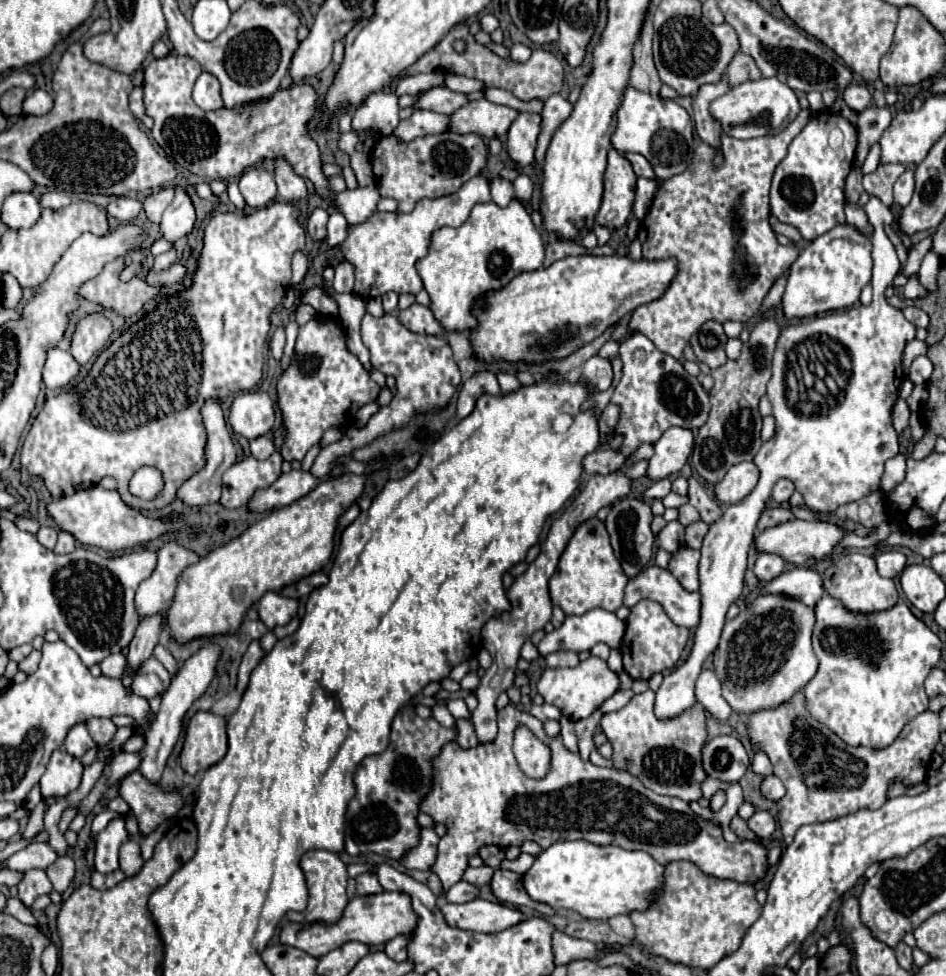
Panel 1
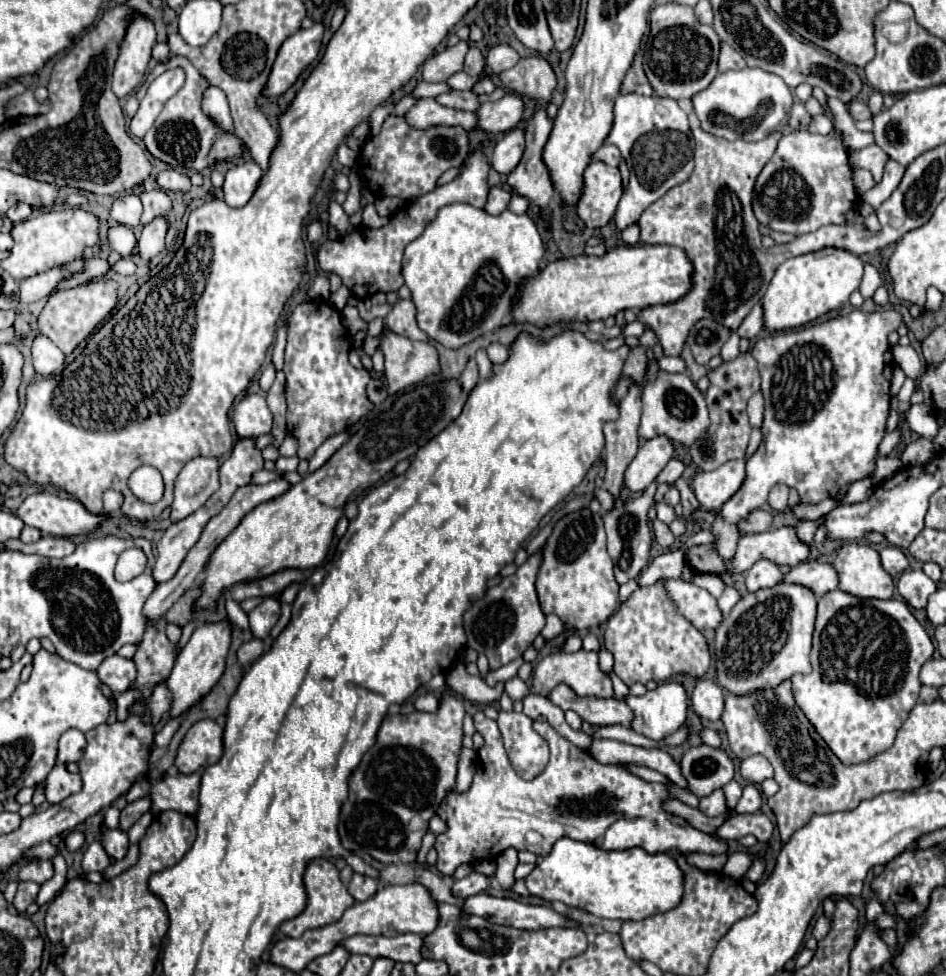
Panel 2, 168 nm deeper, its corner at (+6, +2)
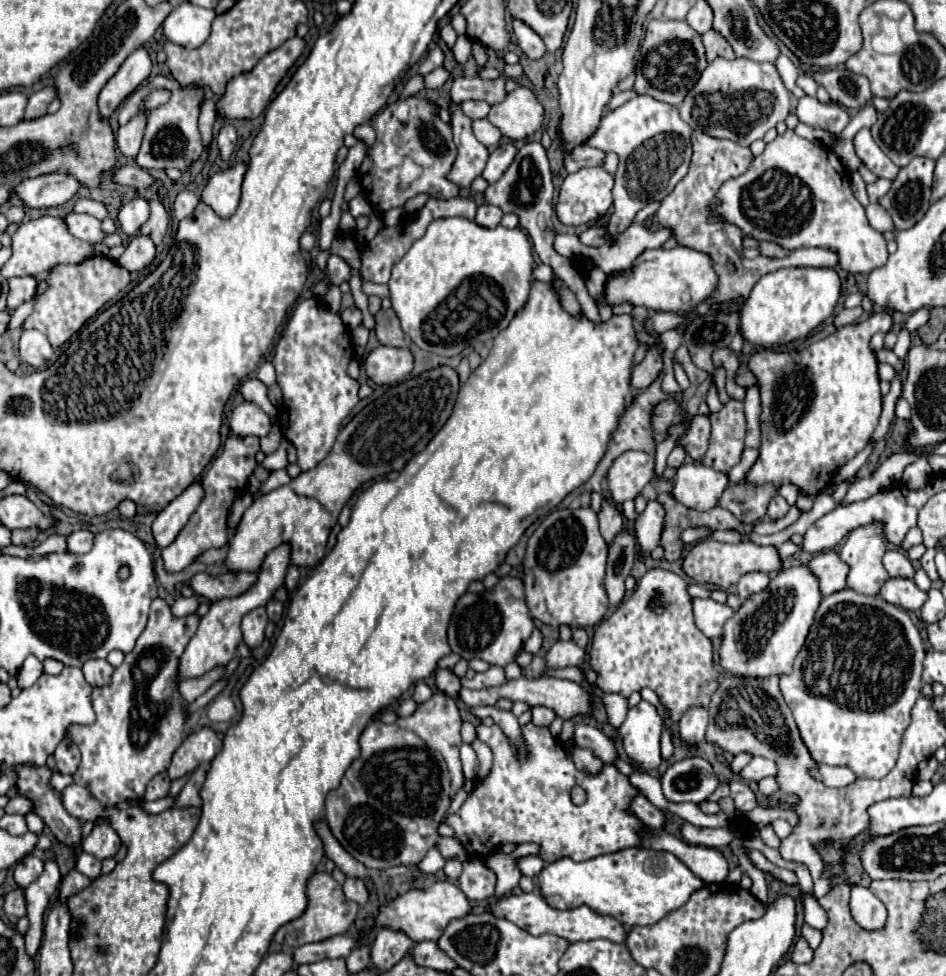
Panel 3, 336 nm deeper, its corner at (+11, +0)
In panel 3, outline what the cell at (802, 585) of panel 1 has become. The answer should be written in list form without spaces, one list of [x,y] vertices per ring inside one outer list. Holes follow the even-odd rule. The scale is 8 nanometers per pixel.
[[[834,550],[820,552],[806,566],[818,578],[822,596],[828,596],[828,594],[834,594],[834,592],[846,588],[848,566],[838,558],[838,554]]]

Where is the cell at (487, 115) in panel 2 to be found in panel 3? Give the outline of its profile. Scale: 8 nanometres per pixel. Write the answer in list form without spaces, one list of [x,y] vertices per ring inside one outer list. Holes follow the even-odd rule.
[[[520,86],[506,96],[500,104],[490,108],[488,120],[510,140],[522,140],[534,134],[544,120],[544,108],[534,94]]]

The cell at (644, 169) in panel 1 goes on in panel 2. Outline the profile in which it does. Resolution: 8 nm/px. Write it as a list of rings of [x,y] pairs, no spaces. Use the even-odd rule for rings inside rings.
[[[603,144],[593,156],[591,156],[591,160],[595,162],[595,160],[599,160],[599,162],[605,162],[605,164],[609,164],[609,166],[617,166],[623,158],[621,158],[621,154],[619,154],[619,150],[617,150],[617,146],[611,146],[611,144]]]

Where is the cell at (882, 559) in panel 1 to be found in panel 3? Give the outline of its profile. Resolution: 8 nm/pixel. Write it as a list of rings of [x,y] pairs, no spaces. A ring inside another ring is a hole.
[[[888,550],[884,554],[884,568],[892,578],[914,578],[914,568],[906,554],[902,554],[900,550]]]

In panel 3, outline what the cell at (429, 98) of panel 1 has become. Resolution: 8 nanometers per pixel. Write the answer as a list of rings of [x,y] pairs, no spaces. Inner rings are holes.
[[[466,100],[466,102],[460,102],[460,110],[476,120],[476,118],[486,118],[488,116],[488,110],[490,110],[490,104],[488,102],[480,102],[480,100]]]

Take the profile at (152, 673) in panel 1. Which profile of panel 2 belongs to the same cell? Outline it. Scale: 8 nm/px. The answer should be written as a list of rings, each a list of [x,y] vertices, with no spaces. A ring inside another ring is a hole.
[[[113,654],[101,662],[101,666],[97,668],[97,676],[115,694],[121,694],[121,692],[129,690],[131,684],[135,682],[137,670],[133,666],[133,660],[127,660],[127,658]]]

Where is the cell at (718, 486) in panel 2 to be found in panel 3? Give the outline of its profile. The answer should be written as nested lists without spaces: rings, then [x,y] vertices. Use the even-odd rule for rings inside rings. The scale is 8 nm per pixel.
[[[684,464],[674,476],[672,496],[688,508],[712,510],[718,506],[716,500],[720,500],[720,492],[724,492],[728,484],[730,480],[724,472],[702,464]]]

